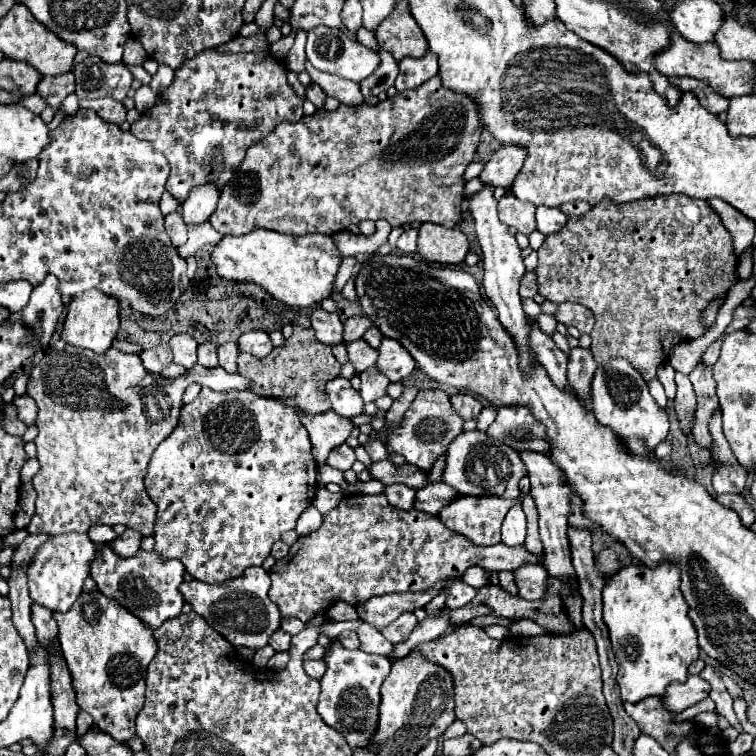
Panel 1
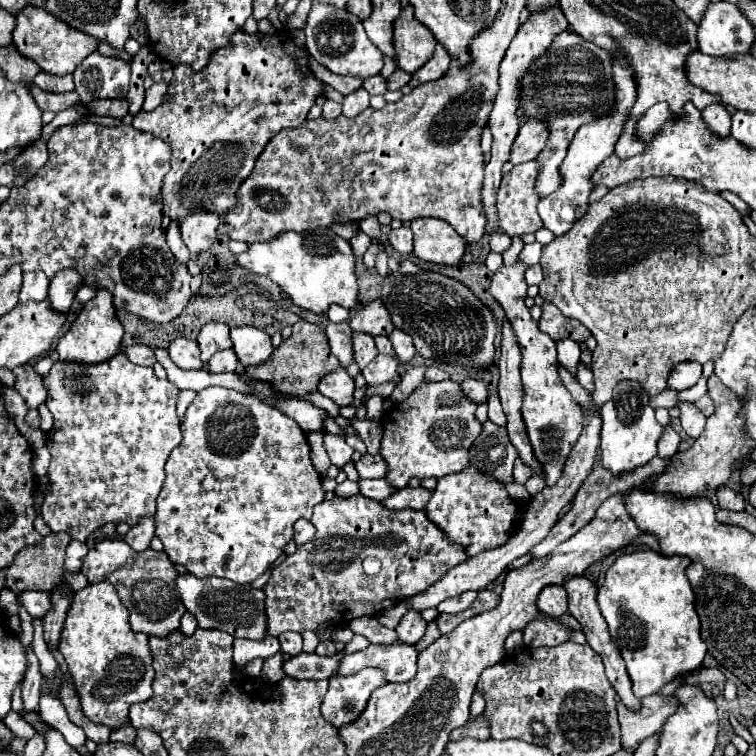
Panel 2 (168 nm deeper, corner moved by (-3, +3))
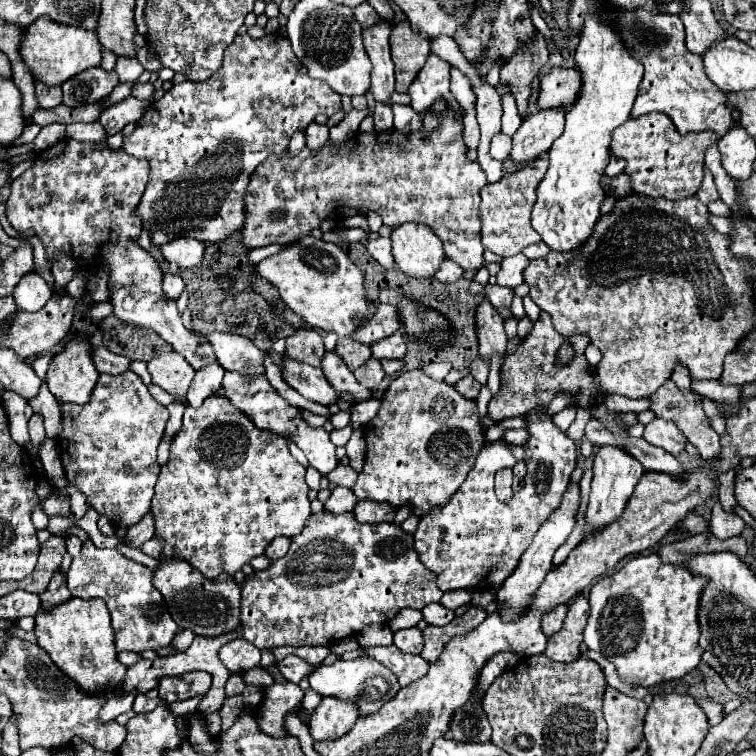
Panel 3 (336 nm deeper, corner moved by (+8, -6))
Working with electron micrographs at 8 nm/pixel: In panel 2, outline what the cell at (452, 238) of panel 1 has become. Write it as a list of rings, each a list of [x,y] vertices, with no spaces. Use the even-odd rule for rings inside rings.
[[[421,217],[411,221],[413,255],[421,261],[457,265],[465,253],[465,241],[443,219]]]

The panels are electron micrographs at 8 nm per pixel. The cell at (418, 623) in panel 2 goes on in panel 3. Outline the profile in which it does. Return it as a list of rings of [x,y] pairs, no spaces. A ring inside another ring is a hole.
[[[414,626],[414,628],[404,628],[404,630],[398,630],[394,634],[394,644],[402,650],[402,652],[408,652],[408,654],[420,654],[422,652],[422,632]]]

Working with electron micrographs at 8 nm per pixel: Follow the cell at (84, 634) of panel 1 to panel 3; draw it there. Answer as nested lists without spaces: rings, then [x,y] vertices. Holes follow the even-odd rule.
[[[70,598],[54,610],[38,612],[34,632],[38,636],[38,644],[50,654],[52,662],[68,678],[72,678],[72,682],[76,682],[86,694],[104,698],[104,706],[98,714],[98,720],[102,724],[114,720],[122,712],[132,710],[138,692],[124,692],[124,676],[128,668],[118,660],[118,650],[110,626],[110,614],[102,598]]]

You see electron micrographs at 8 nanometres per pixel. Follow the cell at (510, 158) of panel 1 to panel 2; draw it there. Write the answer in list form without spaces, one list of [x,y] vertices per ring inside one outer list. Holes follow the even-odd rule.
[[[529,119],[521,127],[521,131],[519,131],[519,135],[517,135],[515,143],[513,143],[509,163],[519,165],[519,163],[527,163],[527,161],[537,159],[537,155],[545,147],[547,137],[549,137],[549,127],[539,119]]]

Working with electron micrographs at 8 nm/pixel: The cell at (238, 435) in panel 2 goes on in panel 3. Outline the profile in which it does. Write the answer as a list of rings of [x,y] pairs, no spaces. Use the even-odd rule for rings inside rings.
[[[210,396],[204,400],[204,404],[200,408],[192,408],[186,406],[184,412],[184,422],[180,432],[174,436],[172,446],[170,446],[170,458],[168,462],[162,466],[160,476],[158,476],[158,484],[156,484],[156,494],[152,498],[152,514],[154,514],[154,528],[156,528],[156,538],[162,542],[162,560],[184,560],[188,562],[192,568],[196,568],[198,572],[204,574],[204,578],[218,578],[220,574],[228,574],[234,576],[238,570],[242,570],[244,564],[248,564],[254,556],[264,554],[264,550],[270,546],[270,542],[276,536],[296,536],[300,534],[300,530],[304,528],[306,518],[310,516],[310,500],[308,500],[308,486],[304,482],[304,472],[306,468],[296,462],[296,458],[288,452],[288,444],[284,438],[280,438],[278,434],[272,434],[270,430],[260,430],[244,412],[236,410],[236,406],[222,406],[222,396]]]

